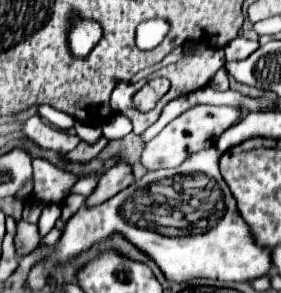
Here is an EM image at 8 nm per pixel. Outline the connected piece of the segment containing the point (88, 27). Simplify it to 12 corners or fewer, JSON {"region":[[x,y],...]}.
{"region":[[77,21],[69,33],[69,49],[85,57],[101,37],[95,21]]}

